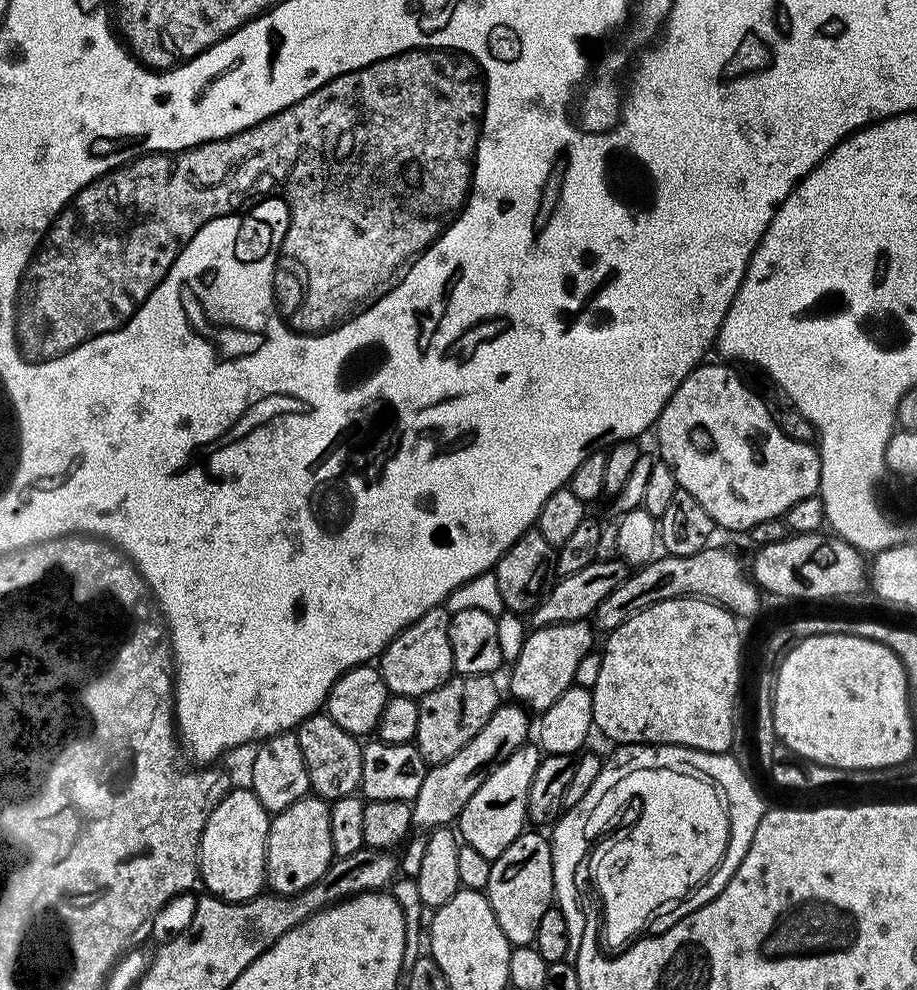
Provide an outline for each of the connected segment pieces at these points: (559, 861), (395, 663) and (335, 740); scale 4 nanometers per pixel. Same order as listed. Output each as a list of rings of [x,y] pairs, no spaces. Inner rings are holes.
[[[620,752],[613,754],[609,760],[606,760],[606,766],[601,767],[598,778],[594,778],[594,786],[591,795],[579,805],[578,810],[568,810],[555,821],[553,832],[549,835],[549,844],[551,846],[551,868],[554,870],[553,899],[557,908],[562,910],[562,916],[565,919],[566,930],[569,931],[569,945],[566,948],[566,954],[563,961],[568,964],[576,964],[578,952],[581,950],[582,935],[585,934],[586,920],[579,902],[580,894],[574,886],[574,870],[576,865],[583,860],[587,860],[590,855],[590,849],[594,841],[605,831],[606,824],[603,819],[588,820],[588,816],[595,814],[599,808],[602,808],[601,798],[607,798],[610,794],[610,786],[616,784],[617,779],[622,775],[626,760]]]
[[[447,607],[432,608],[384,647],[378,657],[378,667],[391,695],[419,698],[442,686],[453,675],[450,620]]]
[[[327,714],[307,716],[295,729],[302,758],[306,758],[306,774],[310,774],[310,789],[320,799],[334,801],[360,792],[362,780],[362,754],[364,749],[357,737],[351,736]]]

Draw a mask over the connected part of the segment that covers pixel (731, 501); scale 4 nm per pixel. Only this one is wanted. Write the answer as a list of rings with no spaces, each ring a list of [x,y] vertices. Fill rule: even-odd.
[[[701,363],[700,367],[694,369],[690,375],[684,379],[678,386],[678,390],[674,390],[674,394],[666,402],[666,406],[662,410],[660,419],[654,425],[654,433],[656,432],[656,440],[660,443],[660,452],[663,463],[670,466],[670,470],[674,474],[677,485],[683,491],[688,492],[700,504],[702,510],[706,514],[710,514],[713,525],[729,528],[732,532],[747,533],[758,522],[766,522],[767,520],[775,520],[783,517],[798,502],[802,502],[806,498],[817,495],[820,491],[820,454],[815,447],[812,448],[808,444],[803,444],[800,440],[795,440],[792,436],[787,436],[781,425],[772,425],[769,420],[768,409],[765,404],[765,397],[759,392],[751,392],[744,385],[744,380],[732,368],[727,368],[724,364],[708,364]]]

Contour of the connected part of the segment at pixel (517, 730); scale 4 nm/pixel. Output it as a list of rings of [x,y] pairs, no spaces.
[[[501,703],[494,710],[490,722],[486,722],[486,726],[482,726],[482,730],[478,730],[478,734],[474,734],[474,738],[470,738],[470,742],[466,742],[458,754],[454,754],[454,758],[429,767],[426,778],[422,778],[422,790],[418,790],[415,800],[411,801],[412,823],[417,829],[435,830],[451,825],[459,817],[474,790],[478,790],[478,786],[482,786],[488,777],[488,767],[499,764],[505,756],[514,754],[514,750],[529,743],[529,713],[519,703],[509,703]]]

